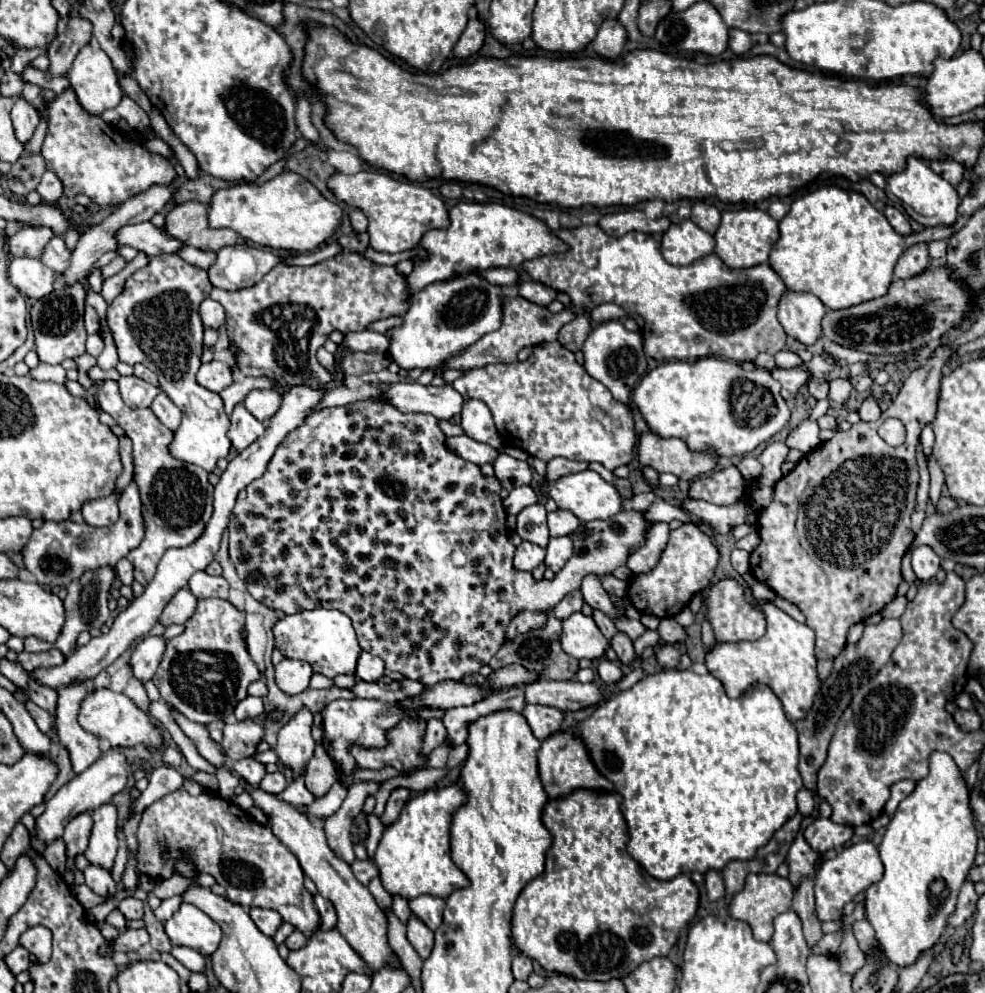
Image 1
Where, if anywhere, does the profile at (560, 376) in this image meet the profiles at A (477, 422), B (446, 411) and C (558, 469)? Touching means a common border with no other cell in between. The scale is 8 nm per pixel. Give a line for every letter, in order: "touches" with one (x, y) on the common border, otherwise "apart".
A: touches (491, 415)
B: touches (458, 392)
C: touches (569, 459)

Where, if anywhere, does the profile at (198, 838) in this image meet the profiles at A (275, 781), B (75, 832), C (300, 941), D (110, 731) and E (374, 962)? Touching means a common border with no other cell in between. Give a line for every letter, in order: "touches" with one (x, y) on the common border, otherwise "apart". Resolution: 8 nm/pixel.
A: apart
B: apart
C: touches (303, 933)
D: apart
E: touches (287, 847)

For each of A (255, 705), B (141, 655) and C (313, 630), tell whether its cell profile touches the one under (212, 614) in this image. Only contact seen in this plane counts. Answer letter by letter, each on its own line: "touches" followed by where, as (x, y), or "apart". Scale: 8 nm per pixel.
A: touches (237, 704)
B: touches (161, 660)
C: apart

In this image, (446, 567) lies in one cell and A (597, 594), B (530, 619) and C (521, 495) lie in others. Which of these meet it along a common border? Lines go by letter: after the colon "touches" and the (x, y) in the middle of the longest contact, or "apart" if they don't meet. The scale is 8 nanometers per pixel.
A: touches (588, 574)
B: touches (519, 612)
C: touches (504, 507)

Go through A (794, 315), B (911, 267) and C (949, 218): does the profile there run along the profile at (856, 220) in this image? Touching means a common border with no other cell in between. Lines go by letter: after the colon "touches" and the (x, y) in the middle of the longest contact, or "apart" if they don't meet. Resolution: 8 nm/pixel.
A: touches (812, 294)
B: touches (903, 252)
C: touches (941, 225)

